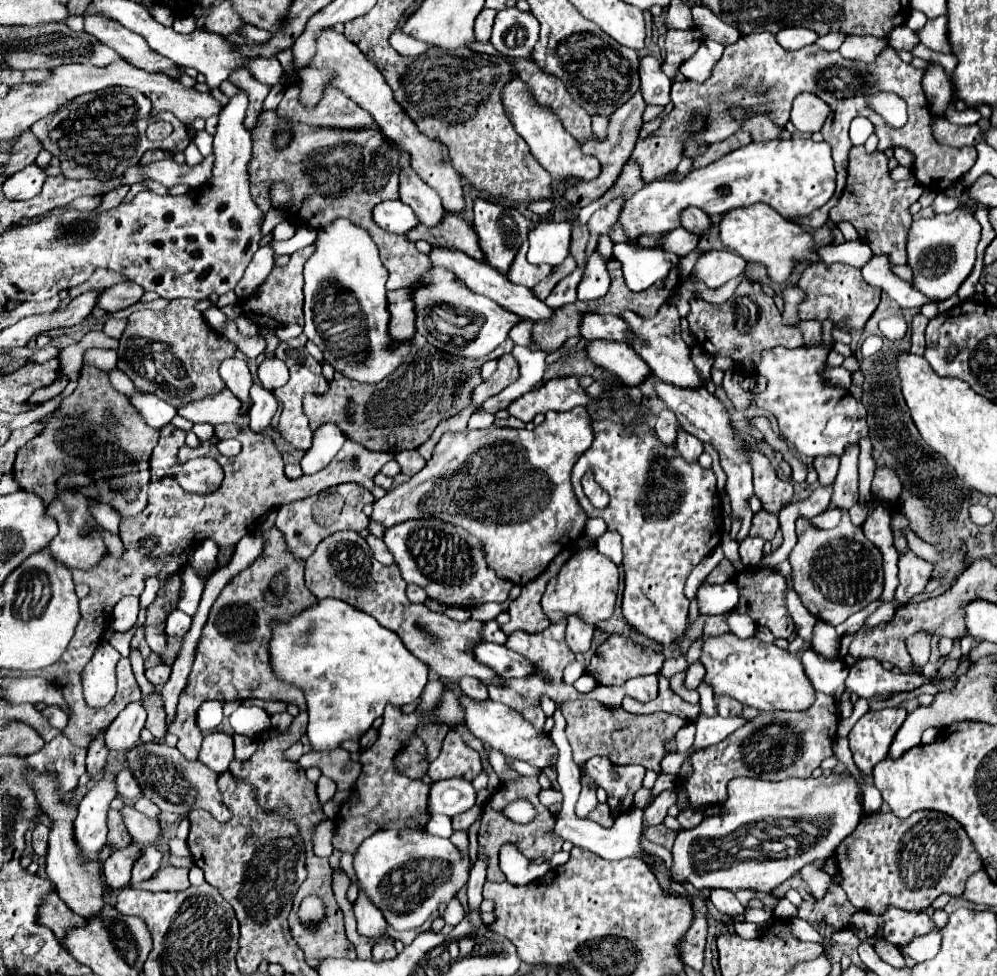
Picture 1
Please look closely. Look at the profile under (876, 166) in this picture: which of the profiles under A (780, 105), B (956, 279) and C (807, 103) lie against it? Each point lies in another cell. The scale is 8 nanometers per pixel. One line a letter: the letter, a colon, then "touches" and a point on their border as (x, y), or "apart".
A: touches (846, 170)
B: touches (906, 243)
C: apart

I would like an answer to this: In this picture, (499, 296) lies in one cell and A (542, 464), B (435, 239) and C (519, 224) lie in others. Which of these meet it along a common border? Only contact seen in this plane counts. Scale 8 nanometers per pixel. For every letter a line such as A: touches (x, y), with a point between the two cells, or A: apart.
A: apart
B: touches (459, 251)
C: touches (494, 268)

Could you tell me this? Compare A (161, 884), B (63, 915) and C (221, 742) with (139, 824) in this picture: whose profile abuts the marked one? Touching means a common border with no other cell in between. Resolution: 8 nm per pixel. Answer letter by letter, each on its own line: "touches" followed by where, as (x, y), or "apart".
A: apart
B: apart
C: apart

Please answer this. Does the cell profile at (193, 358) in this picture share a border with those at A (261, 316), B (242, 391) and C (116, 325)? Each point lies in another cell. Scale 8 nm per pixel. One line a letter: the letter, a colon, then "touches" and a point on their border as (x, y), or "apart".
A: apart
B: touches (219, 372)
C: touches (124, 329)

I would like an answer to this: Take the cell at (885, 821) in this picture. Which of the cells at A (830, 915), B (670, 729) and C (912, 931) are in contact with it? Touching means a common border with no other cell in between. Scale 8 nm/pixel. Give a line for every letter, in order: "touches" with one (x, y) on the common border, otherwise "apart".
A: touches (847, 898)
B: apart
C: touches (902, 909)

